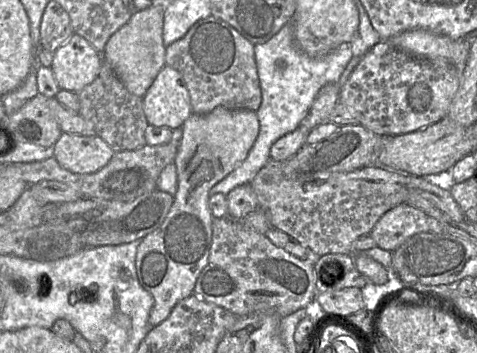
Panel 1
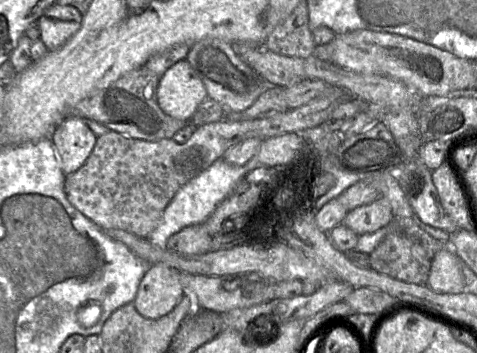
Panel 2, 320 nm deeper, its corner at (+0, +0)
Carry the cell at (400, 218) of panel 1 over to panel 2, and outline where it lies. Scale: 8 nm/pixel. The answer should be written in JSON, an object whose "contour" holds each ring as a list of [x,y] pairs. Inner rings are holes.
{"contour":[[[378,198],[371,204],[349,210],[341,224],[345,225],[358,236],[373,233],[392,220],[392,208],[385,198]]]}

